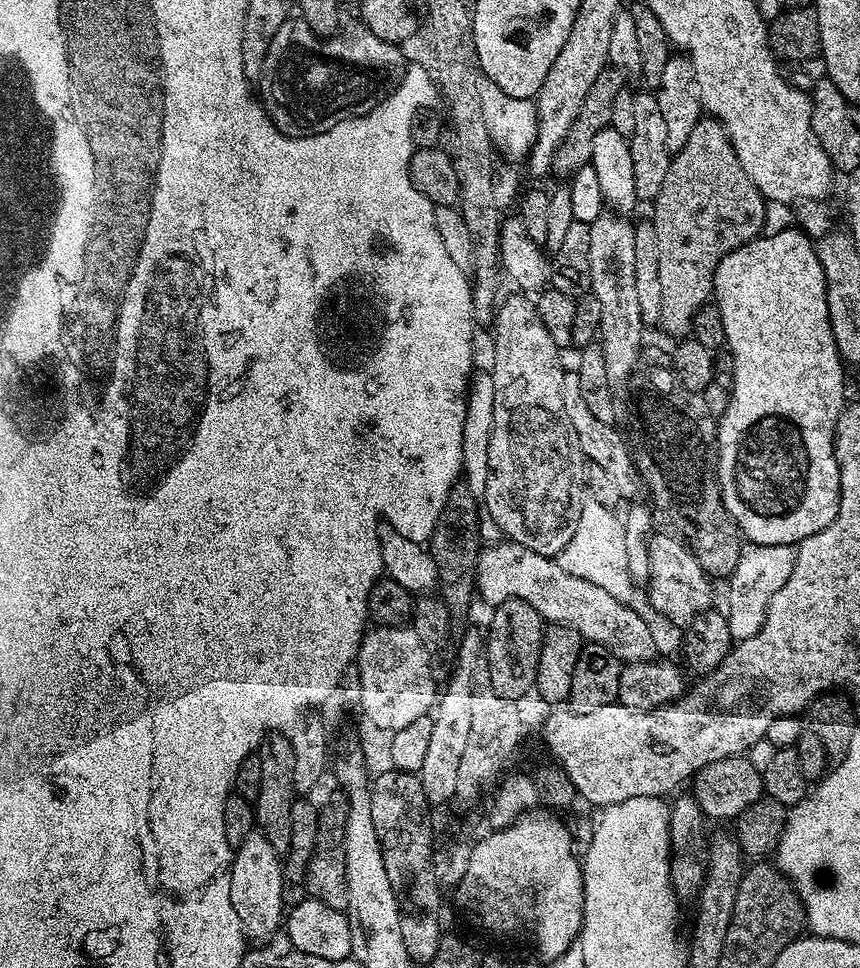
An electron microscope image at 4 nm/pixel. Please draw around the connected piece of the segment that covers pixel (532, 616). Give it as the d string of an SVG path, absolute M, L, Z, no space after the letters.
M507 600L495 605L491 612L488 632L486 628L486 663L490 670L490 682L502 698L519 701L520 696L533 691L546 622L538 610L530 606L530 602L521 600Z

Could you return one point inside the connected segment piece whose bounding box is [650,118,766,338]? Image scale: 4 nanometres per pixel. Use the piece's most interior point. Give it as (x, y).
(707, 207)

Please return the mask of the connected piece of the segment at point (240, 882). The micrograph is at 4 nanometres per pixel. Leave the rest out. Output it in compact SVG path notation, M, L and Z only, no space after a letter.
M253 830L242 842L242 846L234 849L230 870L230 902L249 941L267 941L277 933L275 930L279 924L281 927L286 916L283 889L284 869L281 853L276 852L274 846L270 846L270 842L260 831Z

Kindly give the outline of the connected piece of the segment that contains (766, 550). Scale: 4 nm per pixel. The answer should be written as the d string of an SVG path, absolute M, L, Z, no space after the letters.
M748 544L741 551L738 566L734 566L731 576L726 580L728 584L726 615L733 641L754 638L754 634L762 630L770 598L774 598L774 594L778 594L778 590L786 586L786 578L790 578L790 570L794 568L795 561L796 548L790 544L782 546Z

